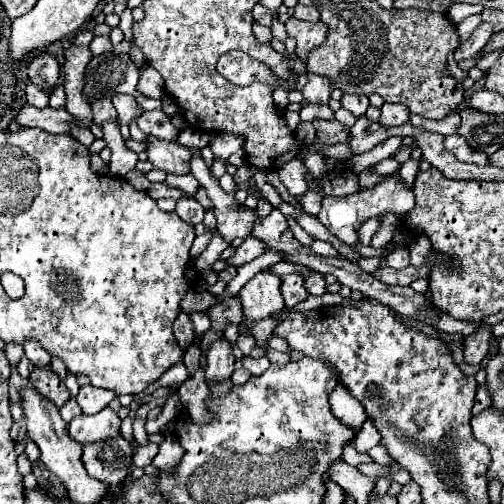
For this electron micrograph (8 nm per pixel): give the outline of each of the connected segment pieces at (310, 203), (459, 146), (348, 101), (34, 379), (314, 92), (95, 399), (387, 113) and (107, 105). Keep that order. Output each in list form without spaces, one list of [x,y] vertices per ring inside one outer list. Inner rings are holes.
[[[320,187],[320,191],[308,191],[304,197],[298,197],[300,199],[300,203],[304,205],[304,209],[306,209],[306,213],[310,213],[310,215],[316,215],[318,211],[320,211],[320,199],[322,199],[322,187]]]
[[[458,133],[450,135],[444,139],[444,147],[458,159],[458,161],[466,161],[466,163],[474,163],[474,165],[488,165],[488,157],[480,151],[474,151]]]
[[[344,95],[342,97],[342,107],[344,109],[348,109],[354,117],[362,117],[364,113],[366,113],[366,109],[368,109],[368,97],[364,97],[364,95]]]
[[[36,367],[30,375],[30,385],[40,395],[50,399],[56,407],[62,407],[70,397],[66,385],[58,379],[58,375],[52,371],[52,367]]]
[[[308,75],[308,83],[302,89],[302,95],[308,103],[318,103],[318,105],[328,105],[332,87],[328,83],[328,79],[320,77],[320,75]]]
[[[82,385],[76,401],[82,407],[82,413],[94,415],[94,413],[102,411],[114,397],[116,397],[114,391],[100,389],[100,387],[94,387],[94,385]]]
[[[384,103],[380,111],[382,111],[382,117],[380,117],[382,127],[400,127],[410,119],[410,113],[408,113],[408,109],[404,105]]]
[[[102,99],[102,101],[92,103],[92,111],[94,111],[94,123],[98,123],[98,125],[118,121],[118,113],[116,113],[110,99]]]

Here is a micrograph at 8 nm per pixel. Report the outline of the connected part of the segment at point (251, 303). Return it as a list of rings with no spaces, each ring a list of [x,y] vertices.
[[[260,271],[240,289],[240,299],[244,303],[244,317],[252,323],[266,319],[284,309],[284,299],[280,295],[280,277],[270,271]]]

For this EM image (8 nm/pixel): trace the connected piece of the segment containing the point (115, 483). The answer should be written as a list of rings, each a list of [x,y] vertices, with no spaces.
[[[124,437],[120,439],[106,439],[104,443],[92,443],[84,447],[82,463],[88,475],[108,483],[110,487],[118,489],[130,469],[132,449]]]

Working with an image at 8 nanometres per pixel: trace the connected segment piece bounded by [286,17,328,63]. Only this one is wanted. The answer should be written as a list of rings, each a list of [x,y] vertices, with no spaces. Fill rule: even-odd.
[[[294,17],[286,21],[286,31],[288,31],[288,37],[296,39],[298,43],[296,55],[304,63],[308,61],[308,55],[326,41],[326,35],[328,35],[328,27],[322,21],[312,23],[312,21],[300,21]]]

